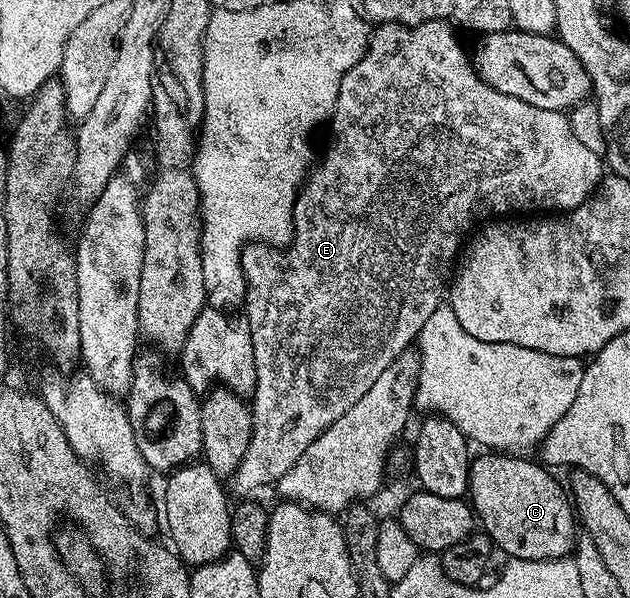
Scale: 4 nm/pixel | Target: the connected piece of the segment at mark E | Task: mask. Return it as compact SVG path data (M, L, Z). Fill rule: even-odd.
M440 20L422 22L416 26L407 26L403 22L380 22L370 31L367 50L361 60L357 60L357 64L353 64L353 68L345 72L341 80L335 111L329 116L331 139L327 142L327 151L320 162L318 159L312 165L307 181L299 188L293 212L295 233L292 234L291 241L285 249L264 246L262 242L253 242L243 247L239 263L243 269L245 299L247 298L245 321L251 329L253 360L257 364L257 384L249 402L253 432L241 464L229 479L232 495L251 496L254 495L251 494L254 490L259 490L262 486L274 487L278 484L281 476L285 476L285 472L289 472L289 468L293 468L293 464L301 460L305 448L309 448L309 444L313 444L313 440L317 440L321 432L341 420L341 416L345 416L345 412L349 412L349 408L353 408L353 404L357 404L357 400L361 400L361 396L365 396L365 392L373 388L377 376L381 376L381 372L385 372L385 368L389 368L389 364L393 364L393 360L418 339L421 328L425 328L425 320L433 316L438 306L444 305L445 291L448 289L453 267L460 257L461 247L477 224L496 216L519 216L524 212L576 210L595 193L604 177L604 159L589 152L589 148L585 148L585 144L581 144L577 136L573 136L571 119L564 111L533 108L533 104L525 104L525 100L505 96L505 92L497 92L497 88L485 84L485 80L481 80L475 71L468 47L466 50L451 30L454 30L452 23Z

